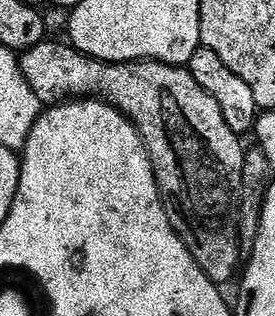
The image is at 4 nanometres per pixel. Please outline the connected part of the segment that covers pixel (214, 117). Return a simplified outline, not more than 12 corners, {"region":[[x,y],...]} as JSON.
{"region":[[21,51],[46,108],[138,129],[172,228],[213,282],[244,258],[246,150],[185,66]]}

